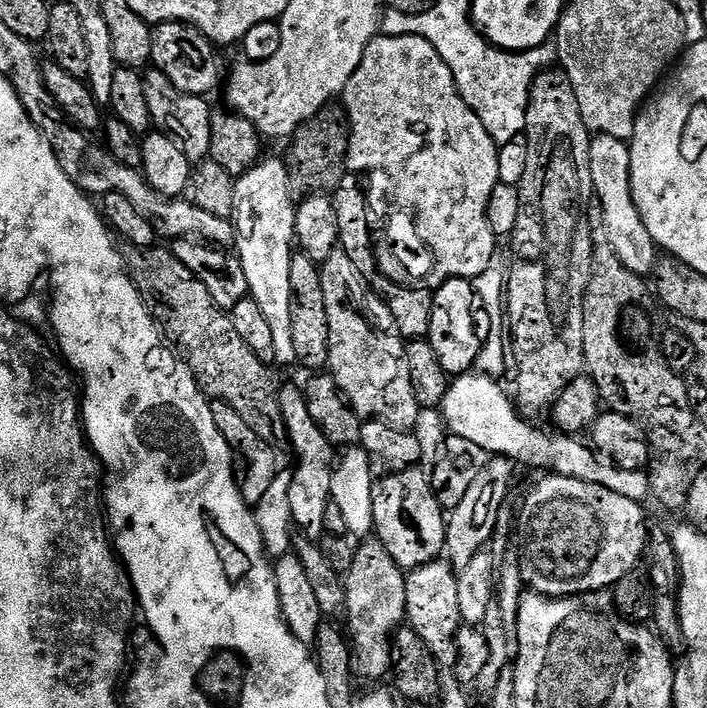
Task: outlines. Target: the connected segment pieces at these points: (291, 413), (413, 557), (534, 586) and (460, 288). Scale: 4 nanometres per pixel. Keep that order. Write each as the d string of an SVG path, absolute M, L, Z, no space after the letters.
M286 385L279 389L282 416L285 420L288 441L295 456L294 467L289 477L289 499L291 521L310 541L318 542L325 533L326 506L331 503L332 470L334 467L334 448L312 420L303 391L298 387Z
M411 468L396 475L381 477L372 485L374 524L377 541L405 572L413 571L439 559L444 552L447 519L445 509L432 493L432 485L424 469Z
M545 475L545 480L540 481L524 502L524 510L518 514L518 540L520 536L520 573L525 585L535 595L547 596L549 600L565 600L567 596L585 596L587 592L603 592L611 589L624 576L631 576L637 571L636 563L644 556L644 543L648 540L648 528L644 525L644 512L639 503L630 498L622 498L622 494L614 494L614 490L606 490L600 485L579 481L577 478Z
M447 280L441 288L435 289L432 297L432 321L430 322L430 330L428 331L426 340L434 346L434 354L438 354L438 362L442 362L442 366L449 374L471 373L476 366L476 359L479 352L484 349L485 337L480 332L480 324L482 326L488 324L487 311L478 303L476 289L472 280Z

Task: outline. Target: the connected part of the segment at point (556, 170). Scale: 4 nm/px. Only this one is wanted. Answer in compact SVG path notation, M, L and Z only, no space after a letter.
M544 70L541 71L540 75L537 76L536 80L532 84L530 90L530 99L528 100L528 113L526 114L526 126L524 131L526 133L526 139L528 141L528 149L530 155L526 158L526 174L522 174L522 182L518 185L520 190L520 209L518 210L518 226L512 231L510 237L510 243L512 243L512 260L510 256L510 267L508 268L508 287L506 289L506 320L510 325L510 348L514 353L516 351L516 394L514 393L515 399L518 401L519 407L525 408L528 412L540 412L543 408L546 410L551 409L556 403L556 400L563 393L564 388L570 386L576 378L581 376L585 371L584 367L584 299L586 298L586 290L588 289L588 283L592 277L592 226L593 221L588 220L588 207L593 207L594 204L594 193L592 190L592 179L590 178L590 146L592 145L593 137L590 135L586 122L582 122L582 110L578 106L578 98L574 94L574 86L570 82L570 78L562 70Z

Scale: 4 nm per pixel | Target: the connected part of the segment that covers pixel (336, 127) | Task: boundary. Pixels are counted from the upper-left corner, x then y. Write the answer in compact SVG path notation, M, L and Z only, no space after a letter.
M340 106L323 108L317 116L311 116L296 135L291 137L292 153L286 156L288 165L288 186L297 197L327 196L335 192L344 176L349 175L348 166L348 114Z

